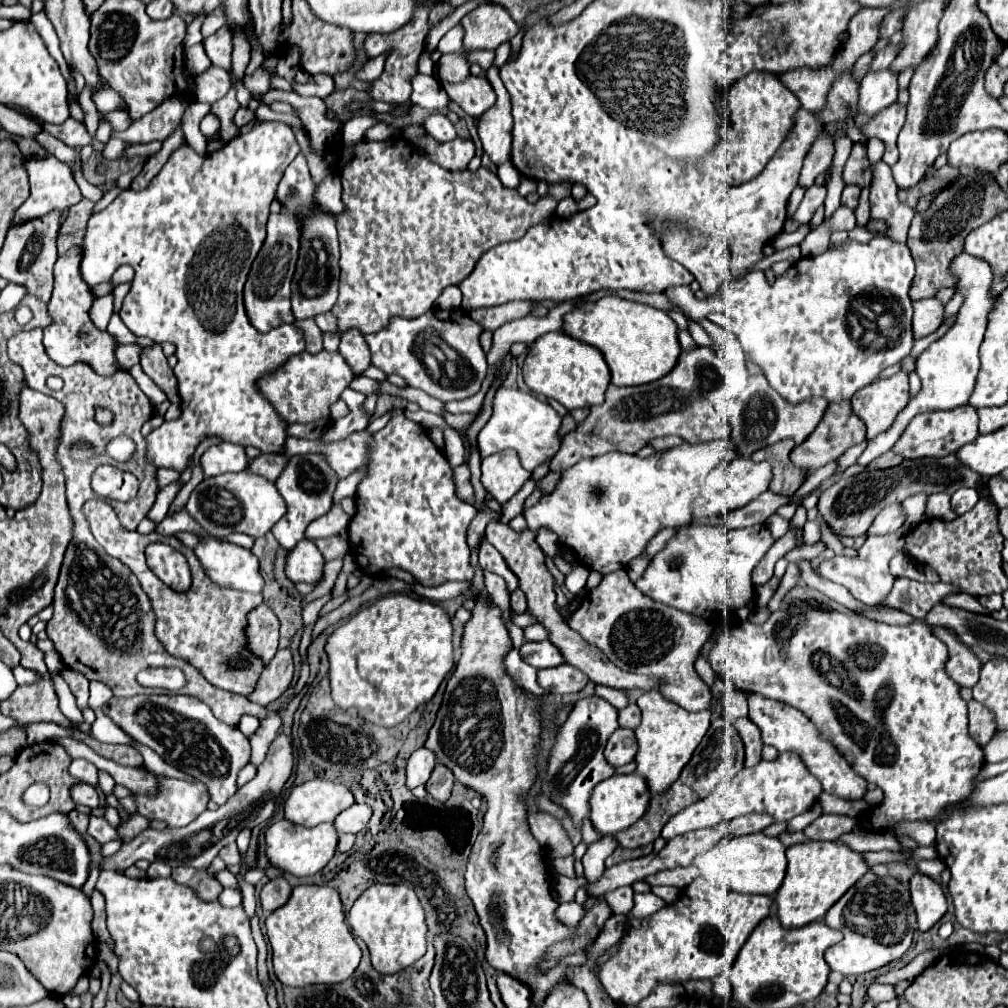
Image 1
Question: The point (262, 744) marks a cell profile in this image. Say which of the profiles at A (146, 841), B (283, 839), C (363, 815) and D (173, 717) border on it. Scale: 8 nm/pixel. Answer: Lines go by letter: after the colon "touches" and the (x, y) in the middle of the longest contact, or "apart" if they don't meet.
A: touches (268, 747)
B: apart
C: apart
D: touches (250, 749)

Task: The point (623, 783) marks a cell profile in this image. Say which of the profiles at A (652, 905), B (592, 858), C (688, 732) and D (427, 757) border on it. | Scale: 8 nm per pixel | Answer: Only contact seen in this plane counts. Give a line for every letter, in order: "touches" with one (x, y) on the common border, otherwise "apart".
A: apart
B: touches (607, 835)
C: touches (645, 781)
D: apart

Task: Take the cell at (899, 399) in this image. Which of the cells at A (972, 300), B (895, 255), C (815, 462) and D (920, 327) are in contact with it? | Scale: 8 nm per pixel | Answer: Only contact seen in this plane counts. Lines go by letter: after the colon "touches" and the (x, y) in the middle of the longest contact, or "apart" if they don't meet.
A: touches (893, 422)
B: touches (859, 389)
C: touches (859, 417)
D: apart

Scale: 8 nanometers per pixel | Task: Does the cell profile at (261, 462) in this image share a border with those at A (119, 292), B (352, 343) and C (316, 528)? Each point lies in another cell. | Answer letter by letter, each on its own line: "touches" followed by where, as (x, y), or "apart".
A: apart
B: apart
C: apart

